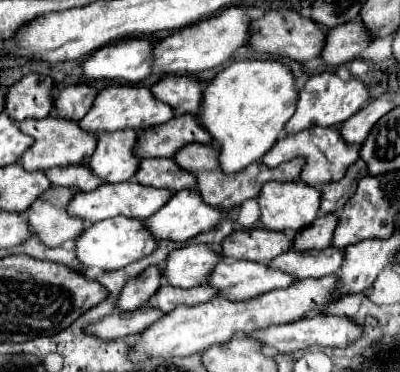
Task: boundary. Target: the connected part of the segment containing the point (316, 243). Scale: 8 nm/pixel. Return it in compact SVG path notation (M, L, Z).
M323 214L317 216L317 220L313 224L309 224L307 228L299 230L293 238L293 250L297 252L307 252L307 250L323 250L331 244L331 236L337 224L337 216L335 214Z

